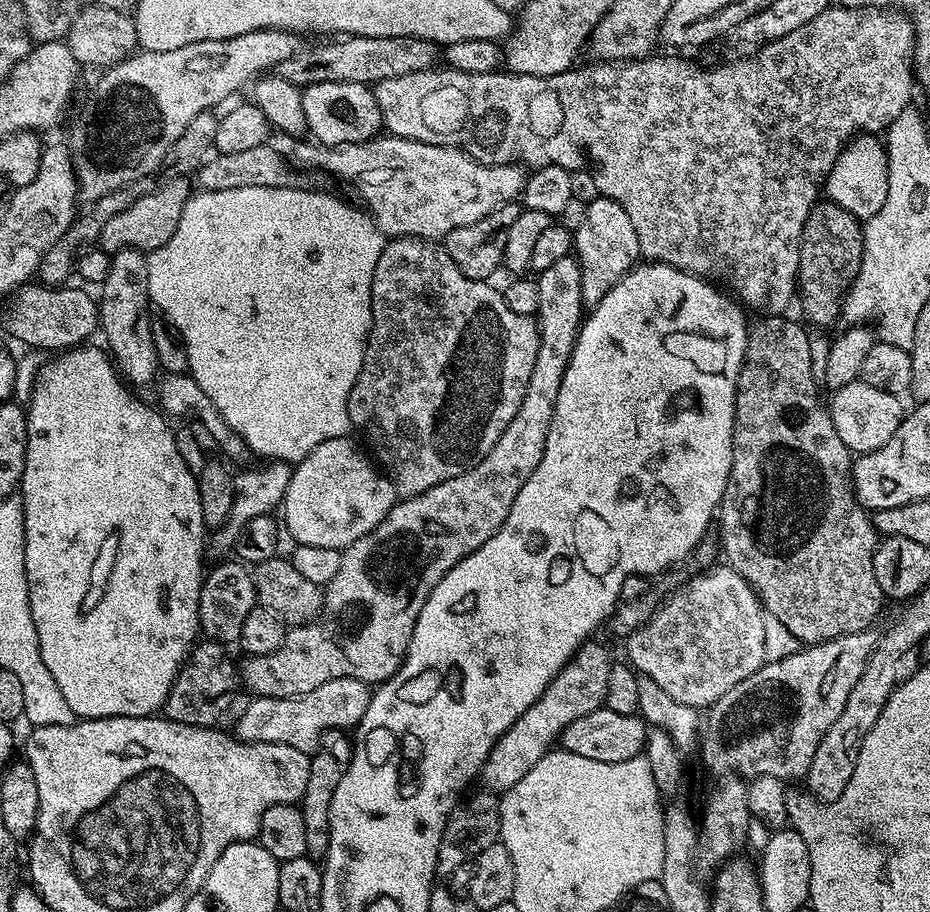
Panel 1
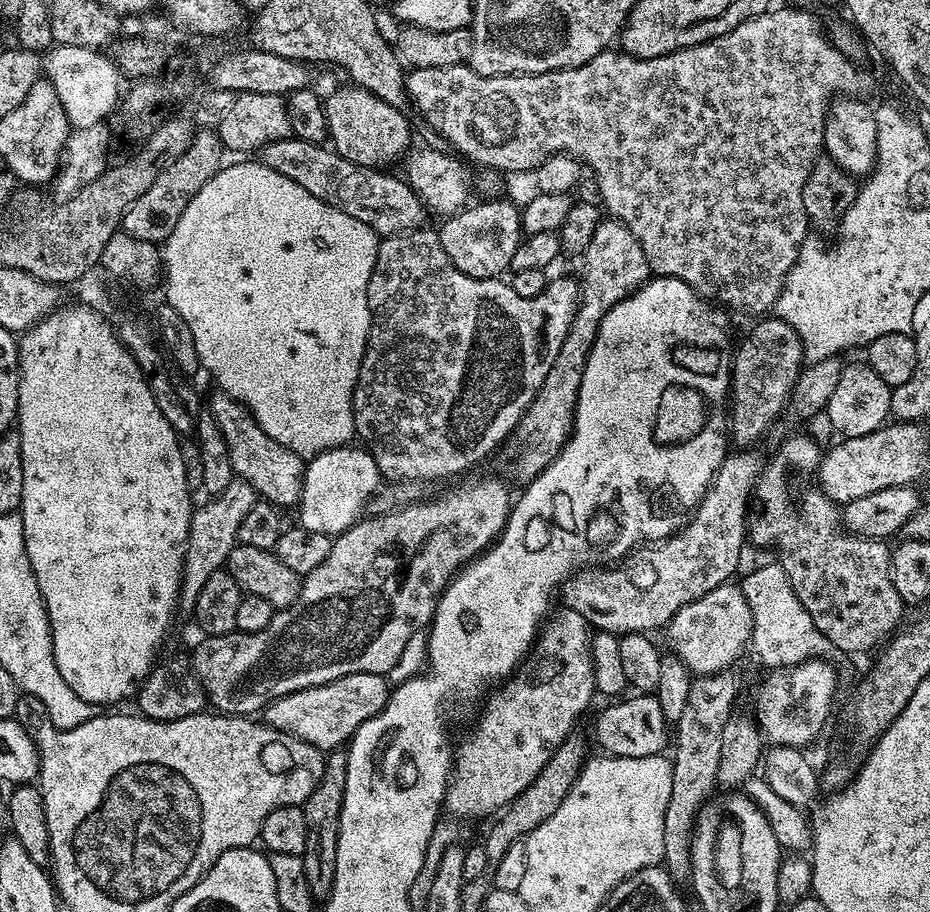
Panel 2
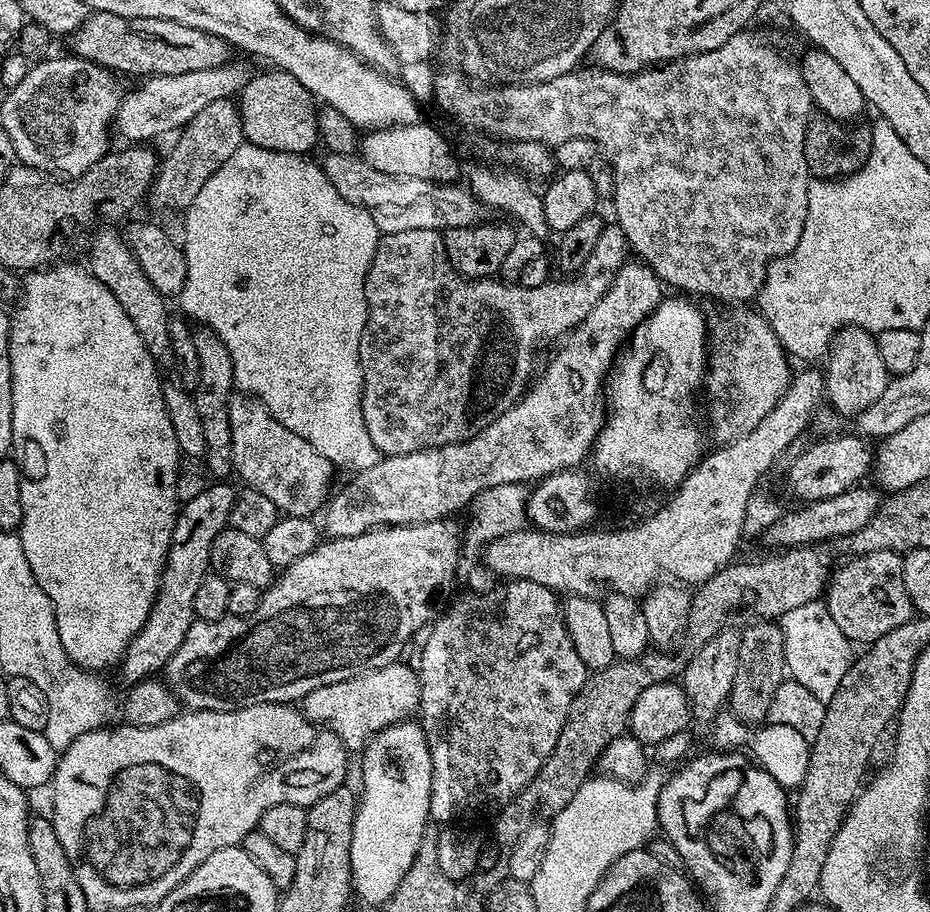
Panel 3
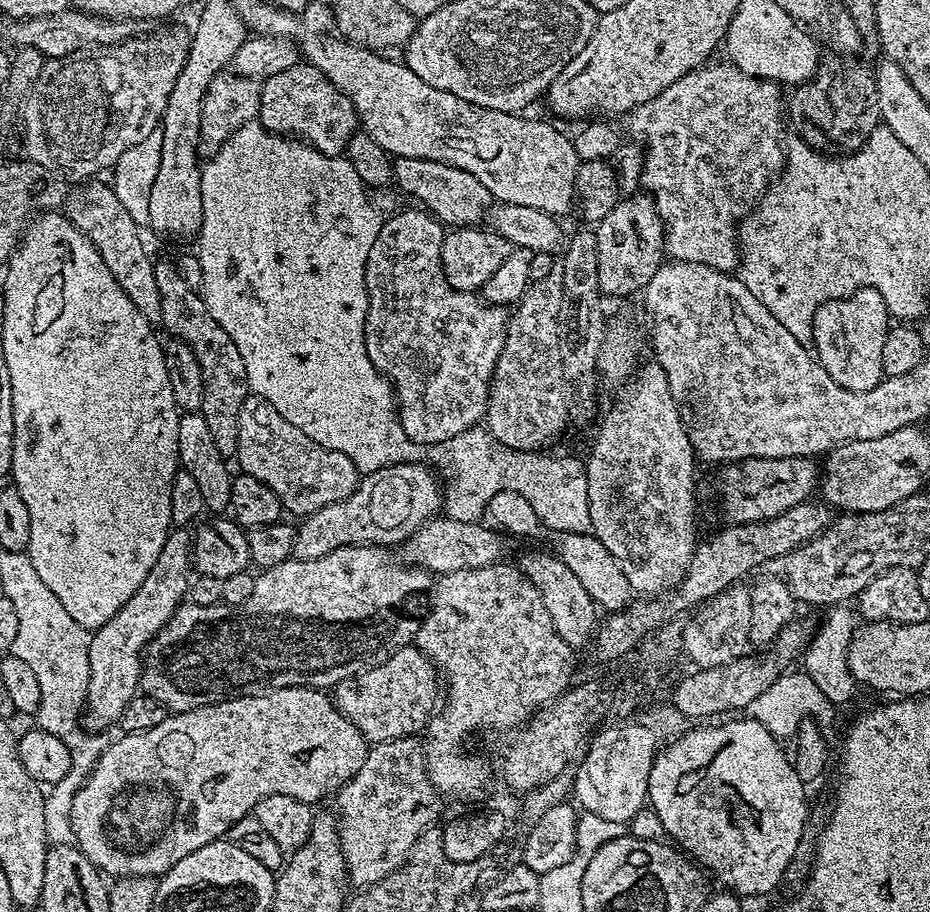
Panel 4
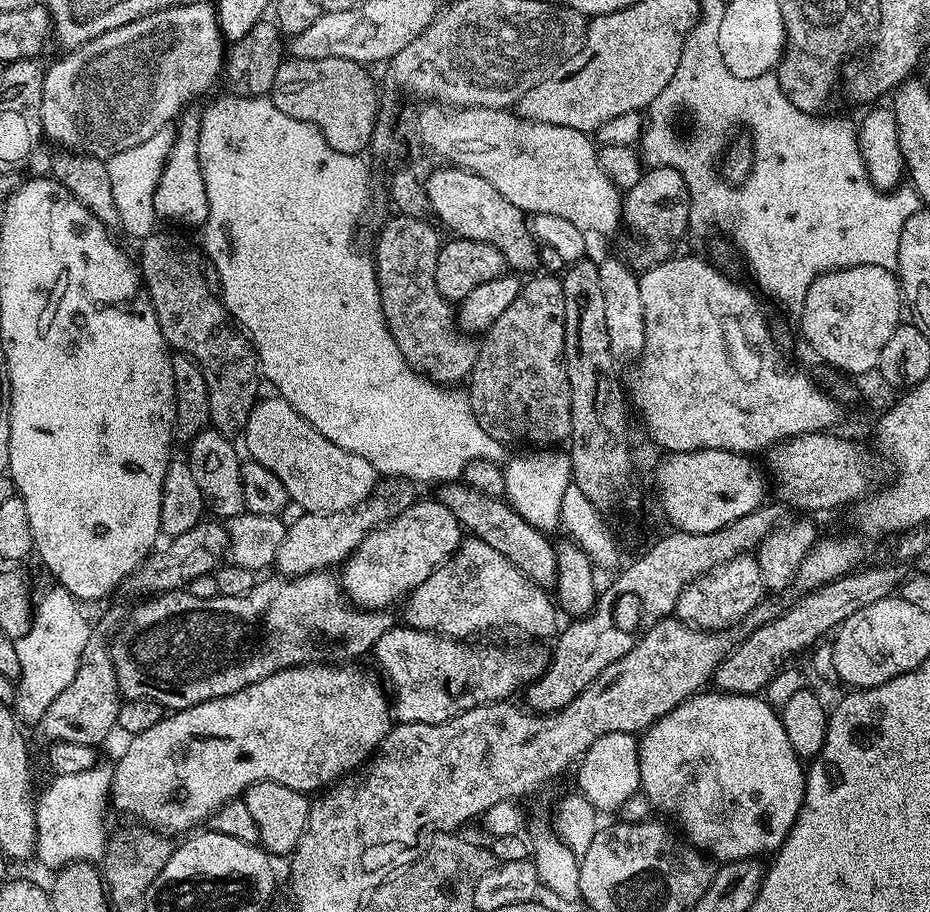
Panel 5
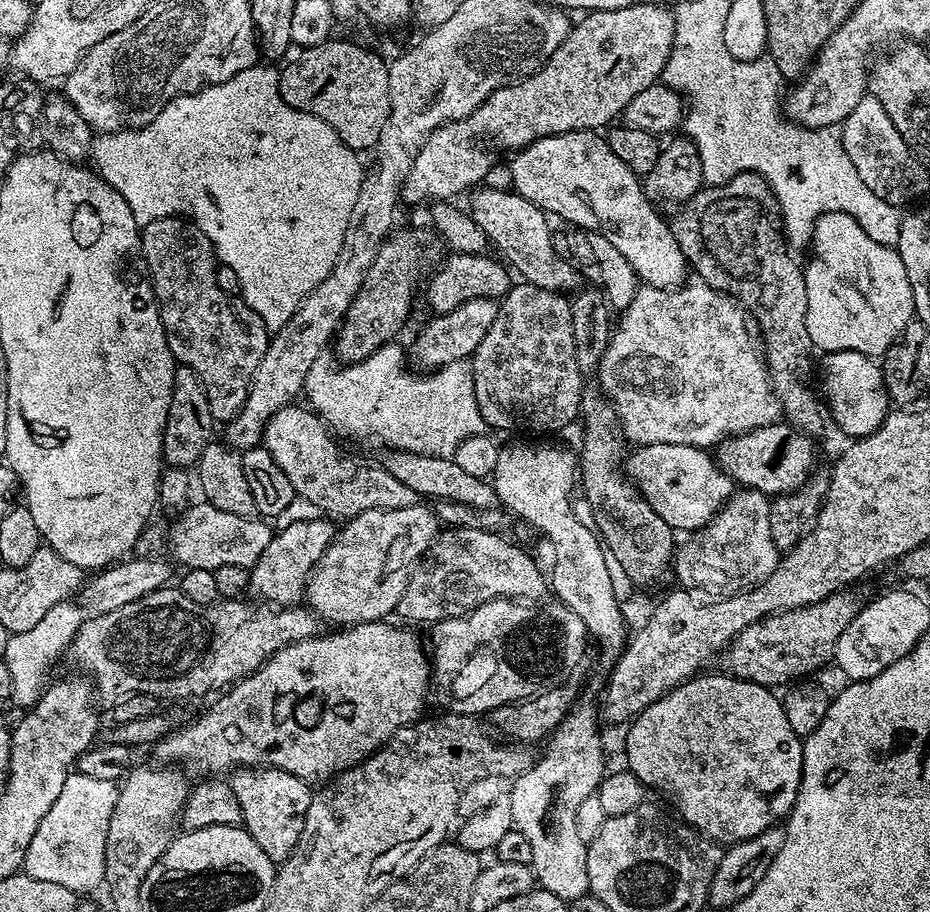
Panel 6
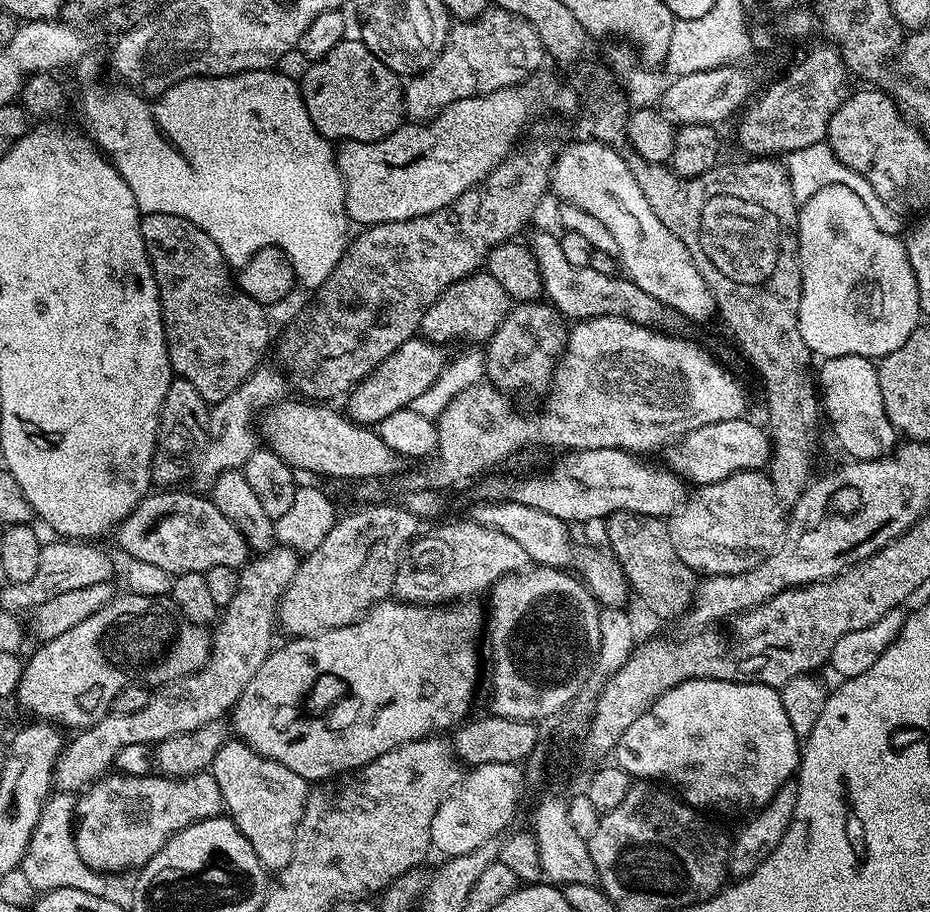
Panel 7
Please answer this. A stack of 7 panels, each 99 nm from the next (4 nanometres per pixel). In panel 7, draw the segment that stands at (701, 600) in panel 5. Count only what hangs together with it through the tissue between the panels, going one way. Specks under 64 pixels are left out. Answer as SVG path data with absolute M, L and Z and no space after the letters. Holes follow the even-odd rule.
M746 470L745 472L735 472L730 474L730 478L722 478L713 484L702 484L695 489L696 493L689 495L684 503L667 517L666 523L668 525L668 533L670 534L670 542L674 546L674 550L678 554L678 558L682 558L682 562L686 562L693 572L703 574L705 577L722 576L724 574L742 574L748 568L760 563L765 556L770 555L775 548L778 547L781 540L784 538L784 530L786 527L786 508L778 494L775 493L775 488L772 485L769 473L764 470Z

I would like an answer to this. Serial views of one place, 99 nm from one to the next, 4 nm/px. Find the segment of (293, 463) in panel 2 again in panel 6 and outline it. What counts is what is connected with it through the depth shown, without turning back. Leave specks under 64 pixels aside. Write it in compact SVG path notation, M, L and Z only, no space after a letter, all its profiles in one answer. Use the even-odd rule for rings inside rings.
M289 406L278 410L269 418L268 424L264 428L262 439L263 447L268 449L268 453L282 466L282 474L290 478L290 486L294 486L296 495L306 498L306 502L314 502L321 513L328 518L351 518L362 514L366 510L398 510L402 506L414 506L421 503L422 497L410 487L390 474L383 463L371 464L368 460L359 460L356 456L340 456L340 448L332 441L333 433L327 424L320 419L317 413L307 407L296 408Z

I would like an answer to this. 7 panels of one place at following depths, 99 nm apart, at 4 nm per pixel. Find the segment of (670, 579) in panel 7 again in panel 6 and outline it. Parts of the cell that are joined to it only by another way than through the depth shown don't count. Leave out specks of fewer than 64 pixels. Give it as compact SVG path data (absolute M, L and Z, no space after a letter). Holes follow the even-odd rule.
M596 396L583 397L582 416L588 419L588 425L584 428L584 445L578 448L578 480L584 483L582 496L589 502L591 523L607 555L617 560L636 586L656 584L667 572L669 575L674 560L674 529L654 514L635 484L626 482L622 467L626 447L621 433L614 427L615 412L607 399Z

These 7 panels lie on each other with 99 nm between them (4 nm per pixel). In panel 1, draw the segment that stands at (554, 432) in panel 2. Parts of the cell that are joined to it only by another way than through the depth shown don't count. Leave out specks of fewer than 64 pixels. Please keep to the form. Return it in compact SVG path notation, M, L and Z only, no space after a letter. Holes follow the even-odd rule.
M597 195L595 199L585 203L582 226L574 229L574 255L580 262L582 303L586 306L602 302L608 291L641 259L638 233L626 210L608 196Z

